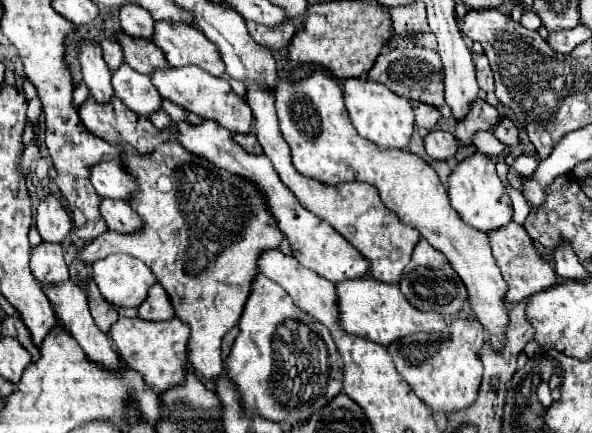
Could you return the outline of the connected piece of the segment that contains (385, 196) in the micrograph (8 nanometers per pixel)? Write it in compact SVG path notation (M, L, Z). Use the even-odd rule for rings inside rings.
M313 72L301 82L279 78L279 98L275 98L275 106L279 128L291 148L297 172L329 186L343 182L367 182L375 186L383 204L393 210L403 224L415 228L433 248L445 254L453 270L465 282L475 318L485 326L493 348L503 348L503 332L509 322L503 302L507 284L495 264L487 234L467 226L459 214L455 214L435 170L409 150L379 150L373 142L359 138L345 110L343 90L323 72Z

